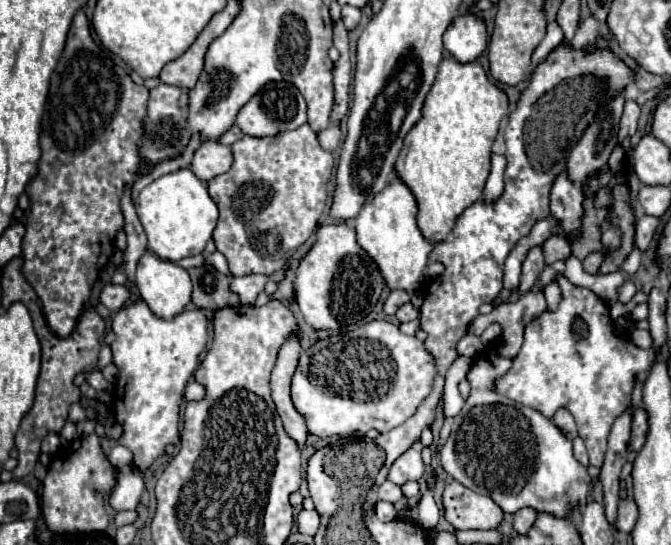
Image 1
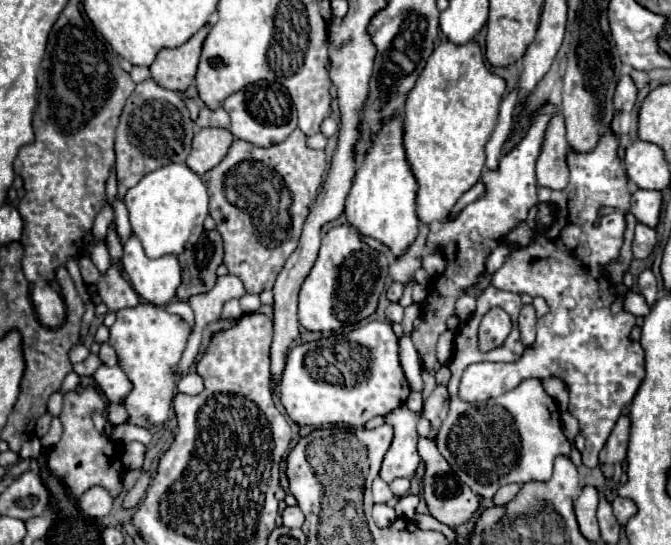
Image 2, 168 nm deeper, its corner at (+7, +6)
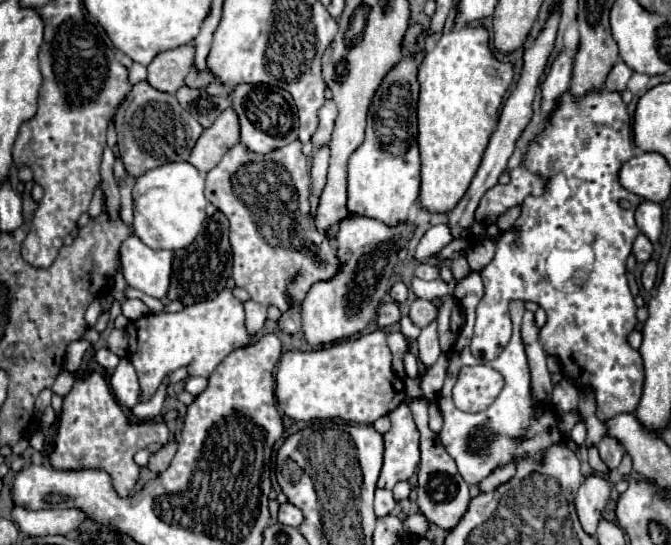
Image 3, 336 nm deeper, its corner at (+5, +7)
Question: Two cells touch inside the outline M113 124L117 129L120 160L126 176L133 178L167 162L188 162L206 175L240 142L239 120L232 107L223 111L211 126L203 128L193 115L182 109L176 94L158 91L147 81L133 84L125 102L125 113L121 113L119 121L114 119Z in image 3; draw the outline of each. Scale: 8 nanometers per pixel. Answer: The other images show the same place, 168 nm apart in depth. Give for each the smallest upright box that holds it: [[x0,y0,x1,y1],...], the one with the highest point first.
[[113,81,204,178],[188,107,240,175]]

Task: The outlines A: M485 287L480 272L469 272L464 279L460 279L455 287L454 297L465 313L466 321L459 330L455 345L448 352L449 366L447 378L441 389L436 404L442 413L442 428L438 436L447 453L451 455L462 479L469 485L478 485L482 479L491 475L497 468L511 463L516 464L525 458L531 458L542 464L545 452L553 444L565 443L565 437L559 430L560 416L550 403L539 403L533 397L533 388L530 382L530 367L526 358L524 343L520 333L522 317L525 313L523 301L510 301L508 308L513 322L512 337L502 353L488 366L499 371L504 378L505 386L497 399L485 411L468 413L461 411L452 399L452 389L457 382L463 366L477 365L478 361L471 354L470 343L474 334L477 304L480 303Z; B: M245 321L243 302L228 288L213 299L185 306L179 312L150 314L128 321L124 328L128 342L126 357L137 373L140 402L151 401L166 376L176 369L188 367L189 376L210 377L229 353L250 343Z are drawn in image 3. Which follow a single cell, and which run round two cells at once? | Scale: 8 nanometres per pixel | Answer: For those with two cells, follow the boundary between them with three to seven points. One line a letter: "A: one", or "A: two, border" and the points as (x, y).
A: one
B: one

